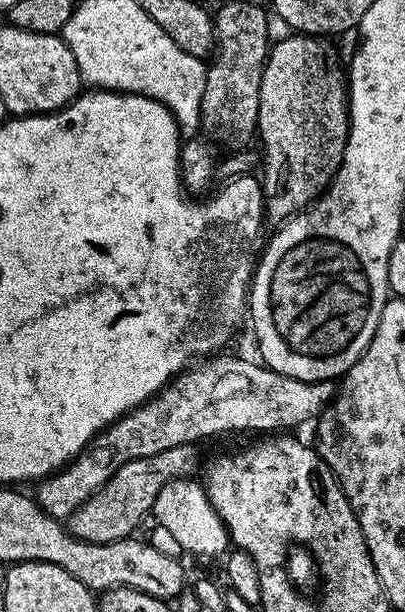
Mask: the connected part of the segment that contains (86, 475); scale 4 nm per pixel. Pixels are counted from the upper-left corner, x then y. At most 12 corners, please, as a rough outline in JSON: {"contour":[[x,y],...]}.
{"contour":[[255,359],[193,363],[34,496],[55,520],[120,467],[223,432],[319,417],[330,380]]}

